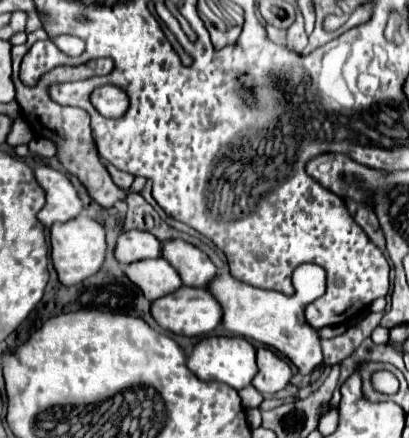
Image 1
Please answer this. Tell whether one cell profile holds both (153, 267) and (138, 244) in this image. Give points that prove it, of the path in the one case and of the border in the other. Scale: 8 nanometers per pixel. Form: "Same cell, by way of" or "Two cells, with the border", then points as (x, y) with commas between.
Two cells, with the border (124, 266), (130, 265), (132, 262), (142, 261), (144, 260), (144, 258), (161, 257)

